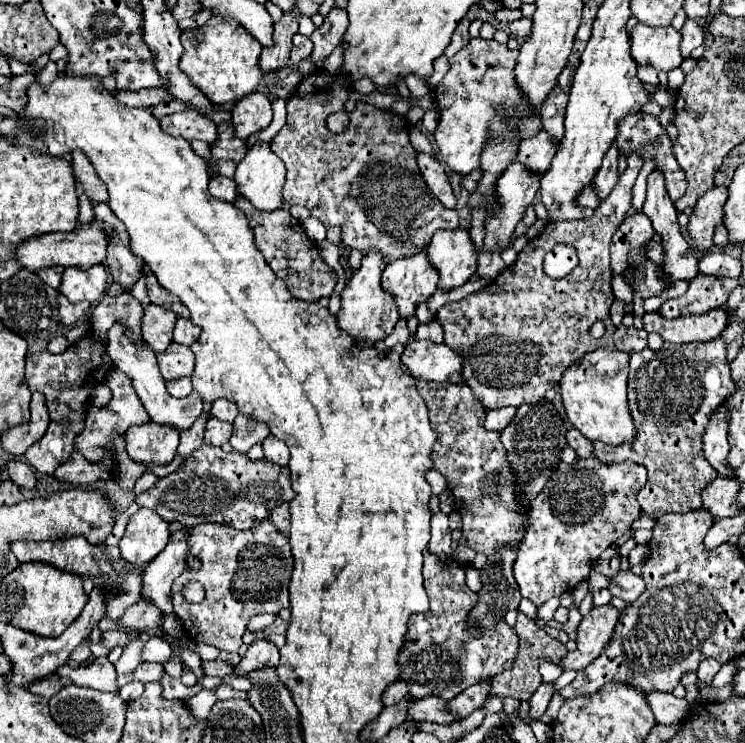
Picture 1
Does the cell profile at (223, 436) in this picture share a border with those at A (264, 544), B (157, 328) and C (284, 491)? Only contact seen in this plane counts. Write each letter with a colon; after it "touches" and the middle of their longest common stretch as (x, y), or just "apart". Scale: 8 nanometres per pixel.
A: apart
B: apart
C: touches (211, 444)

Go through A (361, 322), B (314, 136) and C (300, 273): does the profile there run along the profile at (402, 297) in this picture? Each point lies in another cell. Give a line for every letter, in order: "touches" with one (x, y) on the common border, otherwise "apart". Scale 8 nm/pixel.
A: touches (390, 291)
B: touches (407, 256)
C: apart

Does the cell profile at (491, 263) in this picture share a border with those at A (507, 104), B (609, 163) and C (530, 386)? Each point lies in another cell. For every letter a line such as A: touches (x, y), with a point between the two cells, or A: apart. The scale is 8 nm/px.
A: apart
B: apart
C: touches (497, 276)

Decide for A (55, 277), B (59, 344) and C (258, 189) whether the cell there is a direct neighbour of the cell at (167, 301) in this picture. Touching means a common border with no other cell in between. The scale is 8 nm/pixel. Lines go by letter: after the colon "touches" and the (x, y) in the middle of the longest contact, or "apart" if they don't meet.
A: apart
B: apart
C: apart

